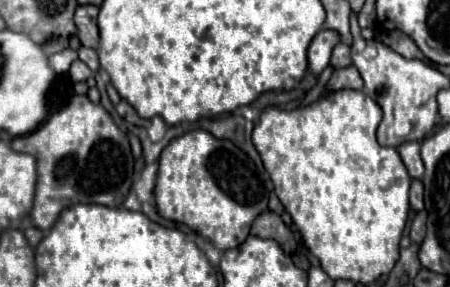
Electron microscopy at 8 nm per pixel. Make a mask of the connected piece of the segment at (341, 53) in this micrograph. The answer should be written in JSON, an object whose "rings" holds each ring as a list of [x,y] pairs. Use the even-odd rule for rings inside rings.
{"rings":[[[338,44],[334,50],[332,50],[332,60],[330,64],[334,68],[348,68],[352,64],[352,58],[350,58],[350,46],[346,44]]]}

